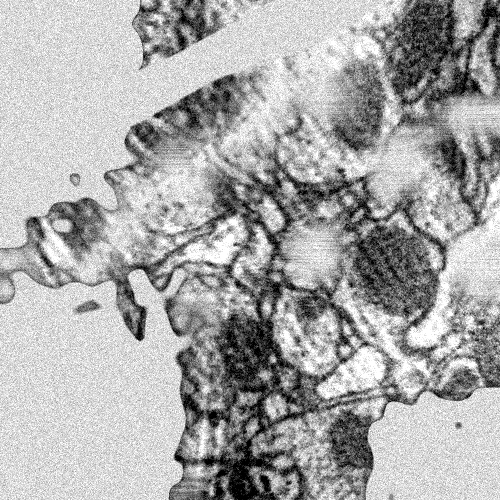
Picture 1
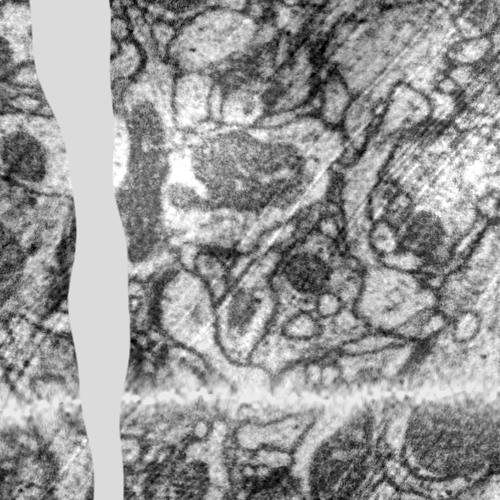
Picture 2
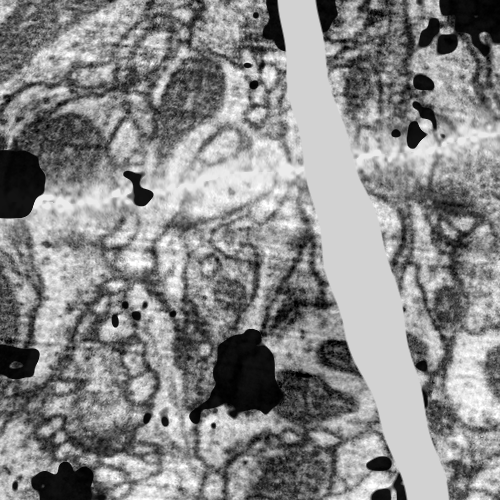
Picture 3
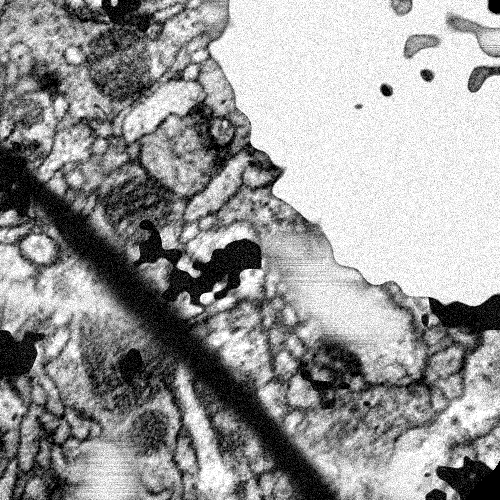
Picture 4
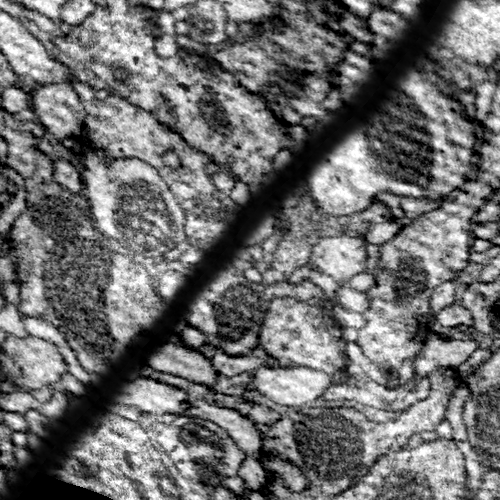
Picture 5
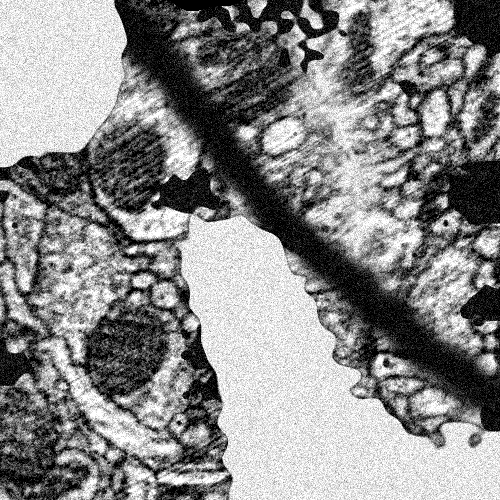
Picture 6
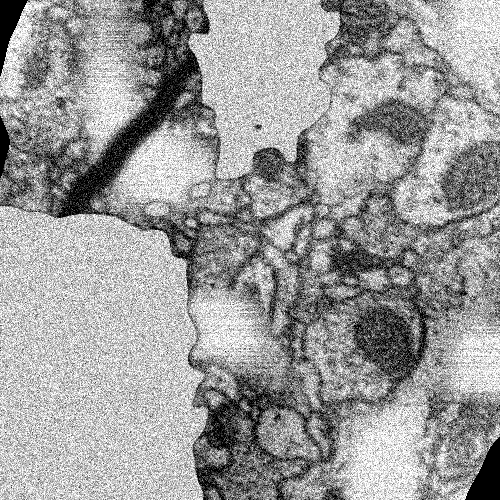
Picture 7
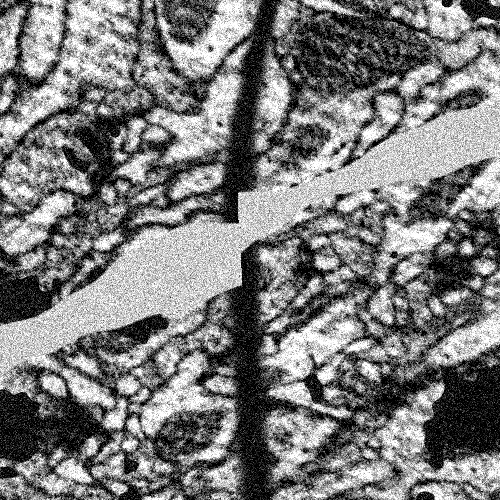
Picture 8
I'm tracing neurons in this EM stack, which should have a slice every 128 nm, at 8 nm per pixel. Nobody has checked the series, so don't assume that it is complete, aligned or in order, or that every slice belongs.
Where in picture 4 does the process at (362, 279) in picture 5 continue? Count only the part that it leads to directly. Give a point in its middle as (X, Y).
(225, 183)

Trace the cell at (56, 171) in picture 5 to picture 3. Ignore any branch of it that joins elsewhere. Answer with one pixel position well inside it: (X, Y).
(132, 357)

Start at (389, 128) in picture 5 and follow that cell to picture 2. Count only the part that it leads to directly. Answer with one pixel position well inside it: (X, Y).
(43, 154)

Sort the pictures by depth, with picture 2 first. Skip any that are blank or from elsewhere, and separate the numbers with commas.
2, 3, 8, 7, 6, 1, 4, 5

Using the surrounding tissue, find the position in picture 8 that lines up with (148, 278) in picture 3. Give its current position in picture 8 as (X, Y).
(311, 341)

